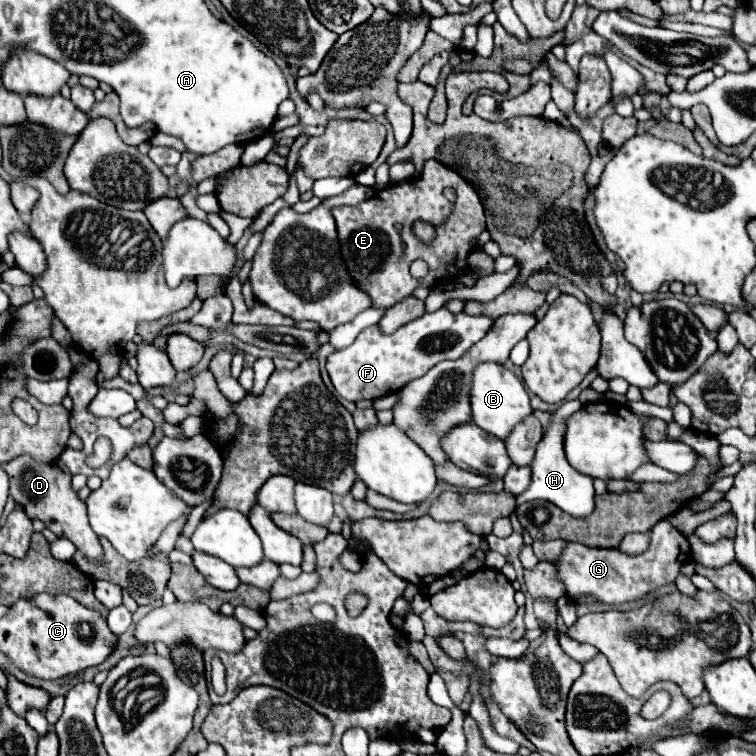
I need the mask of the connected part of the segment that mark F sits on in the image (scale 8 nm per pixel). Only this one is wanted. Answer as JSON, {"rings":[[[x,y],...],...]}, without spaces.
{"rings":[[[439,309],[435,313],[425,313],[423,317],[399,327],[393,333],[383,333],[379,325],[363,329],[357,339],[327,357],[327,373],[335,391],[347,401],[379,399],[389,393],[397,393],[409,381],[423,377],[433,365],[445,359],[461,357],[471,345],[481,341],[493,327],[493,319],[481,315],[471,317],[465,313],[453,315],[449,309]]]}

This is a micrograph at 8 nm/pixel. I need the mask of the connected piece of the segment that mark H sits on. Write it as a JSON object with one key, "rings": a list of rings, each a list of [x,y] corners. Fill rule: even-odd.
{"rings":[[[567,401],[559,409],[553,411],[551,423],[543,431],[543,437],[537,443],[537,449],[535,449],[535,459],[531,463],[533,481],[521,495],[515,497],[515,507],[519,507],[521,503],[527,503],[527,501],[543,499],[543,501],[549,501],[549,503],[557,505],[559,509],[563,509],[565,513],[569,513],[573,517],[587,517],[589,513],[593,513],[593,509],[595,509],[593,479],[589,475],[583,475],[577,469],[573,469],[569,465],[567,457],[565,457],[565,451],[563,451],[563,439],[565,439],[563,433],[567,429],[567,419],[579,409],[581,409],[581,401]]]}

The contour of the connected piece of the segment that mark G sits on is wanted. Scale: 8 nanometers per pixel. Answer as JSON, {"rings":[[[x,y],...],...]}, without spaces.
{"rings":[[[657,521],[649,531],[649,549],[641,555],[627,555],[619,549],[591,549],[581,543],[567,543],[559,559],[553,563],[557,579],[565,585],[571,599],[593,597],[599,603],[625,603],[645,597],[649,591],[673,583],[683,563],[683,533],[669,521]]]}

